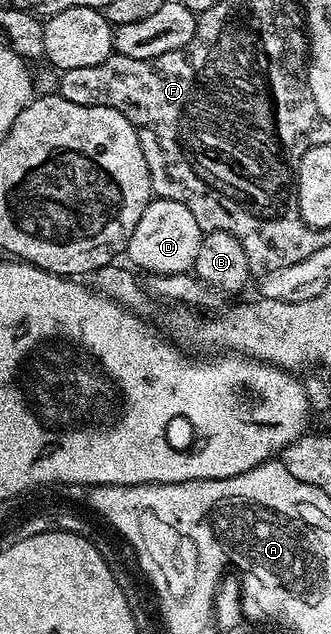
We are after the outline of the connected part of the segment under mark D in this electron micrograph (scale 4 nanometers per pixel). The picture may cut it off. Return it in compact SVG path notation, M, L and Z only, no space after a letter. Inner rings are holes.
M150 199L148 206L143 210L143 218L139 218L139 226L135 226L135 234L131 234L129 239L127 257L129 256L130 262L128 263L134 269L142 268L145 274L154 276L180 272L192 273L195 254L199 254L202 235L199 222L195 222L191 210L187 210L183 202Z

